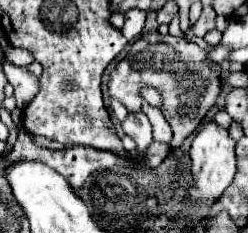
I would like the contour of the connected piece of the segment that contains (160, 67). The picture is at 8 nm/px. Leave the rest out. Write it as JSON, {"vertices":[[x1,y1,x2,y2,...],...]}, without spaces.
{"vertices":[[147,35,141,37,111,73,109,93,113,99,122,103,129,113,135,113,142,108,141,89,147,85,155,87,161,93,161,111,173,129,171,149,177,149,181,141,191,131,195,131,207,109,215,105,219,95,219,67,207,65,207,55,199,45,193,45,187,39,179,39,177,43,169,43,165,39,169,37,161,37,159,41,153,41,153,37]]}

